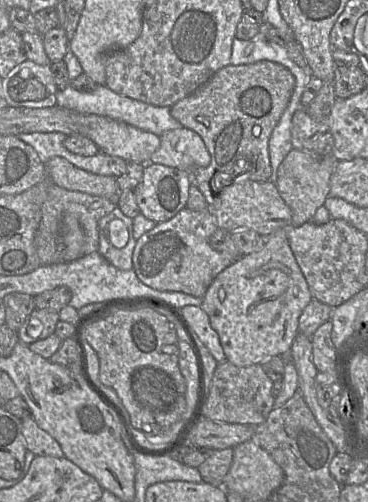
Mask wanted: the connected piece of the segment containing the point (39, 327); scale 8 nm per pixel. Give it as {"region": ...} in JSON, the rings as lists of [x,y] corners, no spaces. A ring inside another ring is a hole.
{"region":[[[35,308],[18,329],[18,338],[27,345],[45,339],[55,332],[58,321],[57,312]]]}

